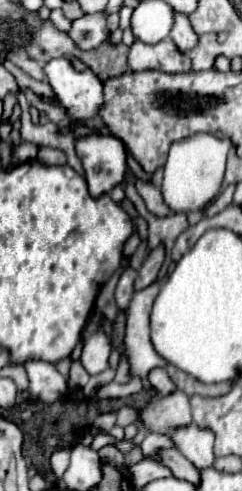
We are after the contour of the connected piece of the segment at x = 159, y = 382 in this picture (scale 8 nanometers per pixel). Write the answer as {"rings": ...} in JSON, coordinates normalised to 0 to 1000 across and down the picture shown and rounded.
{"rings":[[[645,747],[645,752],[628,752],[628,756],[612,760],[612,776],[620,776],[628,788],[653,796],[653,804],[661,804],[661,800],[711,800],[711,792],[727,792],[727,784],[702,776],[686,752],[661,752],[661,747]]]}

